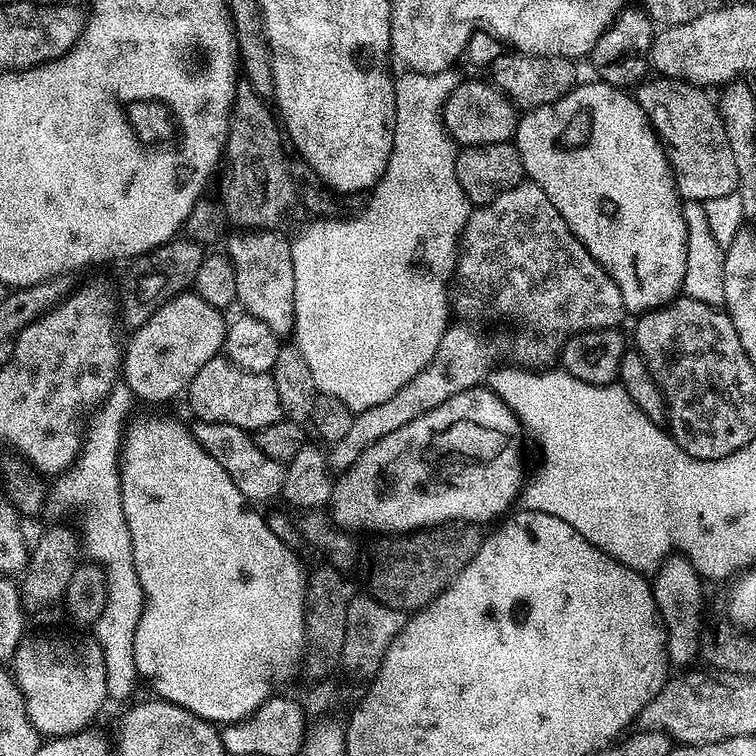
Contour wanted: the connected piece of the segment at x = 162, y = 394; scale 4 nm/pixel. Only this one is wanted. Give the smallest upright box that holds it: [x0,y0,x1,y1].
[122,291,226,404]

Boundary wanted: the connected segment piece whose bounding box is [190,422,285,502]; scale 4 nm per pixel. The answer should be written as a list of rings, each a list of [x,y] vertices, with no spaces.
[[[196,422],[191,425],[190,431],[206,450],[206,454],[210,454],[210,458],[214,458],[214,462],[218,462],[218,466],[230,474],[234,486],[238,486],[245,500],[256,502],[280,496],[285,465],[274,462],[274,458],[266,458],[249,433],[243,432],[238,426],[218,422]]]

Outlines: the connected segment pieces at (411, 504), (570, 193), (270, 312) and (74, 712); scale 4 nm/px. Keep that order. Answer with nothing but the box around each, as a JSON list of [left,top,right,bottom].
[[331,386,526,534],[514,82,687,314],[227,230,296,338],[10,635,108,738]]

